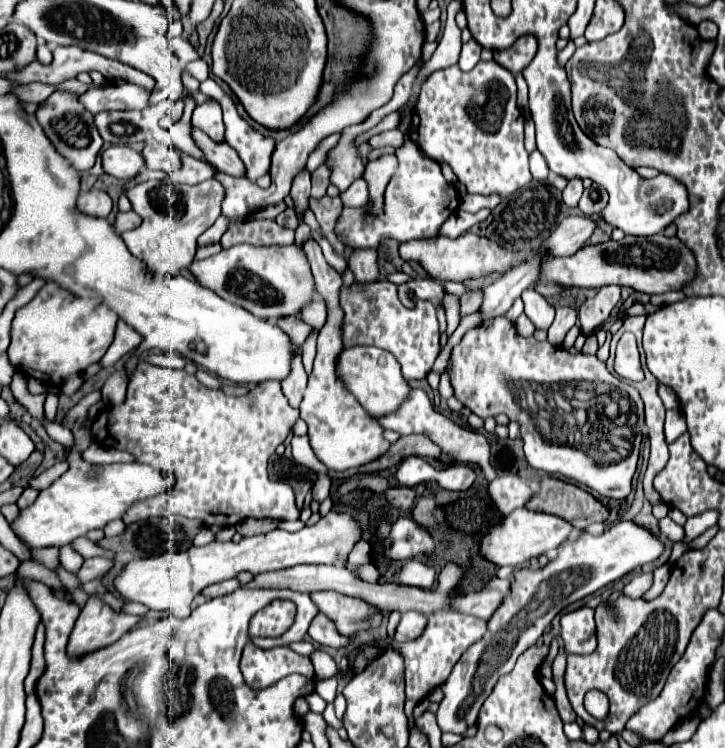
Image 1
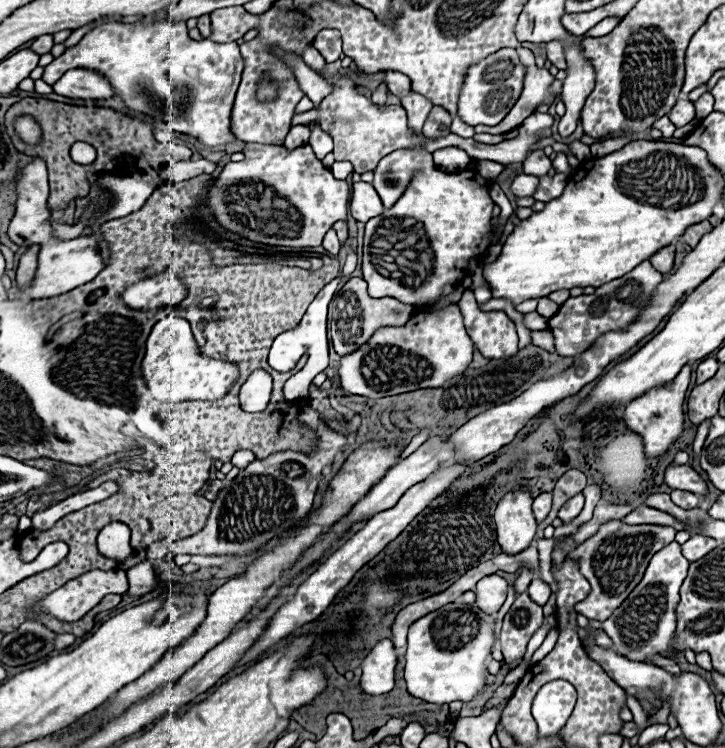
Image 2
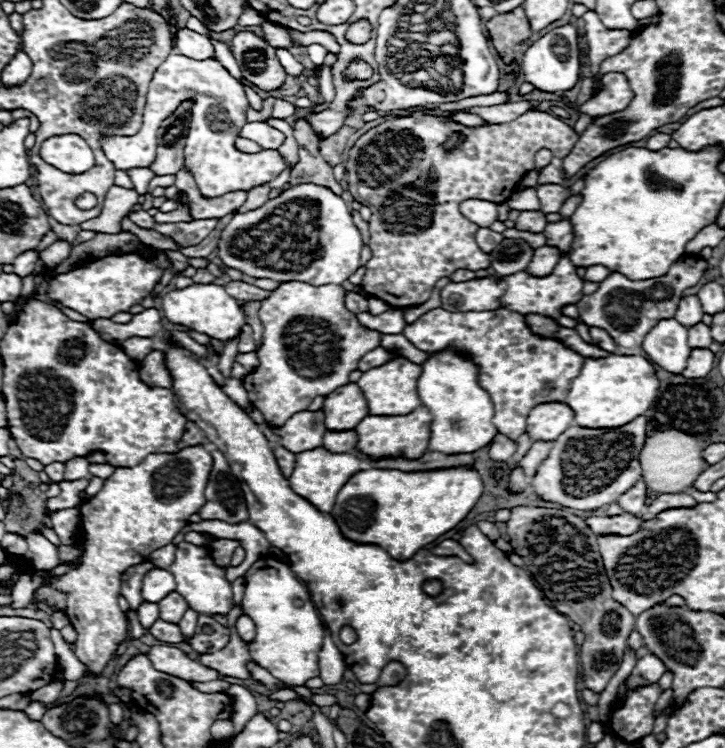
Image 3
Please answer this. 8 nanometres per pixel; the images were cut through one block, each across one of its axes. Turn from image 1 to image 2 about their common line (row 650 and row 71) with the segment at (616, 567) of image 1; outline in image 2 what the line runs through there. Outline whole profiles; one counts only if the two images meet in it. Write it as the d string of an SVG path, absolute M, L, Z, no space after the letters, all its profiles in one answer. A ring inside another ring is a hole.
M502 48L484 60L468 66L464 74L464 84L460 88L460 98L458 98L458 116L462 122L470 126L496 126L498 122L504 120L504 116L510 112L514 102L518 100L522 92L522 82L524 82L524 66L518 60L518 54L514 48Z

